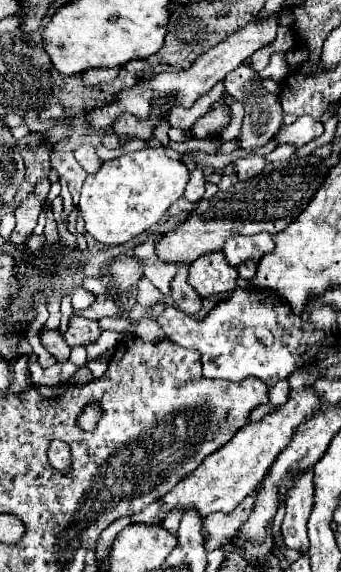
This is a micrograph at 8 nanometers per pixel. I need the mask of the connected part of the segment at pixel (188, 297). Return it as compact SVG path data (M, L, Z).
M178 264L178 272L172 280L172 300L176 308L196 314L200 310L200 294L188 284L188 268L190 264Z

